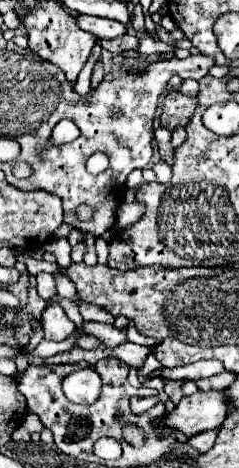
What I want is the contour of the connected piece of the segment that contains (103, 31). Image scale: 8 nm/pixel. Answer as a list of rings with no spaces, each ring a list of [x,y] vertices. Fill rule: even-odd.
[[[78,16],[78,26],[82,26],[82,30],[88,30],[90,34],[98,36],[98,38],[106,38],[106,40],[114,40],[126,34],[126,28],[118,22],[110,22],[98,16]]]

